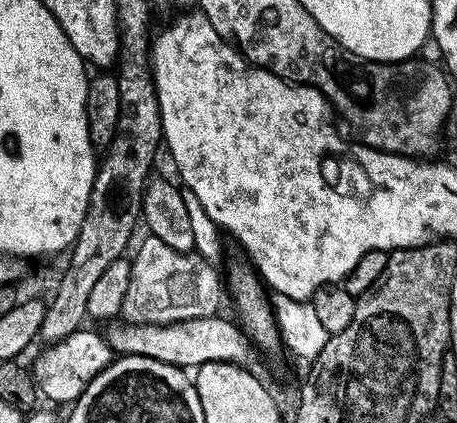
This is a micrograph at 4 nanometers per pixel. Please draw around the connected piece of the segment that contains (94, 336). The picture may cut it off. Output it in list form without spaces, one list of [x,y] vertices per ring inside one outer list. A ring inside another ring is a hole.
[[[90,327],[80,328],[55,345],[46,345],[43,350],[32,364],[32,372],[39,394],[50,401],[77,401],[88,383],[92,383],[100,371],[107,369],[112,360],[112,350],[105,336],[101,332],[93,333]]]

